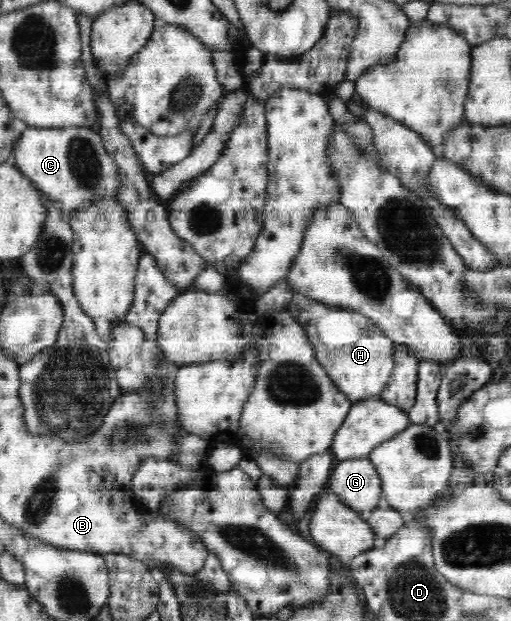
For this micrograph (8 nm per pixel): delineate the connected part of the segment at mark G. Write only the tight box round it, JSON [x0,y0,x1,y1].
[327,457,383,516]

